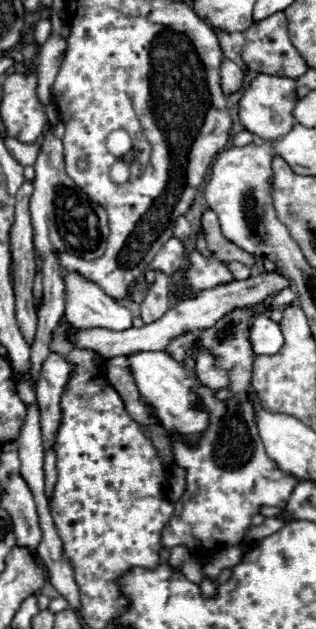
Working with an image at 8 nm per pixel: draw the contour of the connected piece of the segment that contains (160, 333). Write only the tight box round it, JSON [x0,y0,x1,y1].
[68,273,288,359]

